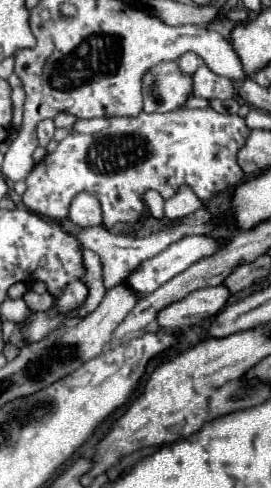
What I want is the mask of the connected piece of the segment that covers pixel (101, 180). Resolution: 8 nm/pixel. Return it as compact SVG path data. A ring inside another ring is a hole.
M176 109L168 113L140 113L138 117L102 117L102 119L78 119L58 149L46 155L28 175L24 205L54 221L62 221L68 215L70 201L80 191L90 191L98 197L104 213L104 225L112 227L118 221L136 223L144 211L142 195L146 189L156 189L164 199L170 199L180 185L188 185L200 199L210 199L214 193L228 187L236 187L244 173L236 163L236 153L248 139L250 129L238 115L222 115L214 109Z

